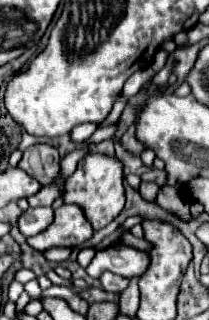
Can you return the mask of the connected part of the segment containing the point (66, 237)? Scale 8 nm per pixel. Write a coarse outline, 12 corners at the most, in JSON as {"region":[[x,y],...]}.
{"region":[[62,205],[28,245],[78,247],[92,237],[92,225],[76,205]]}

